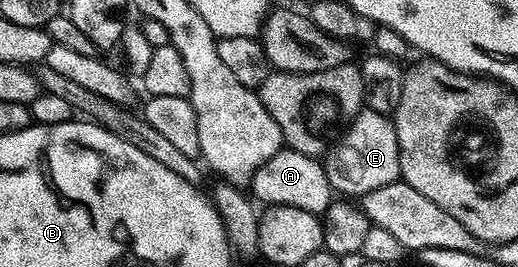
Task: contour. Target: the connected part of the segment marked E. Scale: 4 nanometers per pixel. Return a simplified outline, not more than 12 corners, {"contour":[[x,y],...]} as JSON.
{"contour":[[365,107],[322,163],[333,193],[401,179],[395,123]]}

